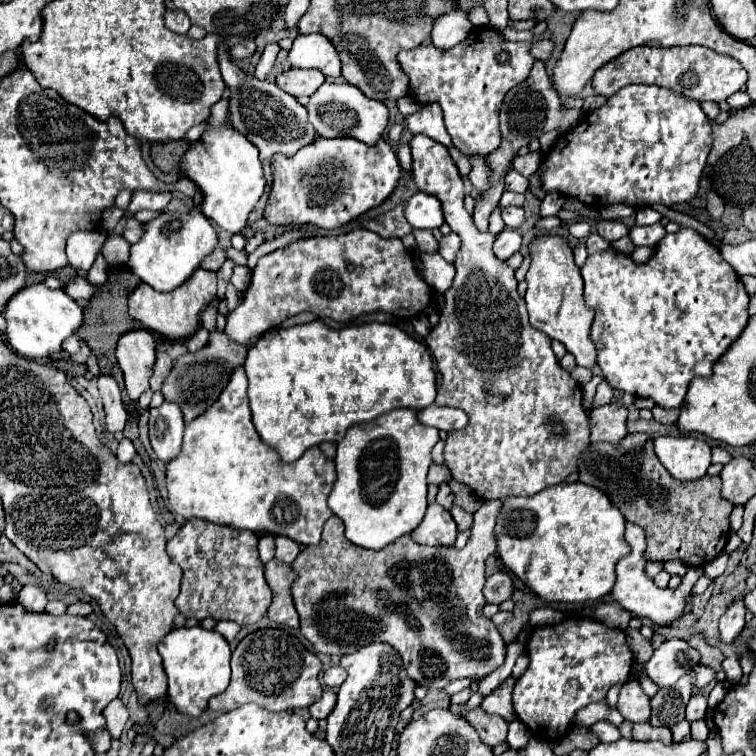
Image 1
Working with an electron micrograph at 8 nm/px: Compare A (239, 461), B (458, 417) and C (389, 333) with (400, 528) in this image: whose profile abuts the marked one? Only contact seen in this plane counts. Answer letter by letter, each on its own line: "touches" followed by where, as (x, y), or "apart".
A: touches (332, 487)
B: touches (425, 424)
C: touches (374, 418)

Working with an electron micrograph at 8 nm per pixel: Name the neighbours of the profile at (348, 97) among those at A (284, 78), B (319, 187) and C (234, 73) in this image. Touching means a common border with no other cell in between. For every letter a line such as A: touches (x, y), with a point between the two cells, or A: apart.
A: touches (317, 88)
B: touches (350, 136)
C: touches (310, 121)

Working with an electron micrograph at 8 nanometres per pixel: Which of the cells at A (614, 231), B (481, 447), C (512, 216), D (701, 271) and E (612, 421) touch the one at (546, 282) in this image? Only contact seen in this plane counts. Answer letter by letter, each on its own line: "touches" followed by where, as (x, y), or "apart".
A: apart
B: touches (531, 324)
C: apart
D: touches (593, 318)
E: apart

